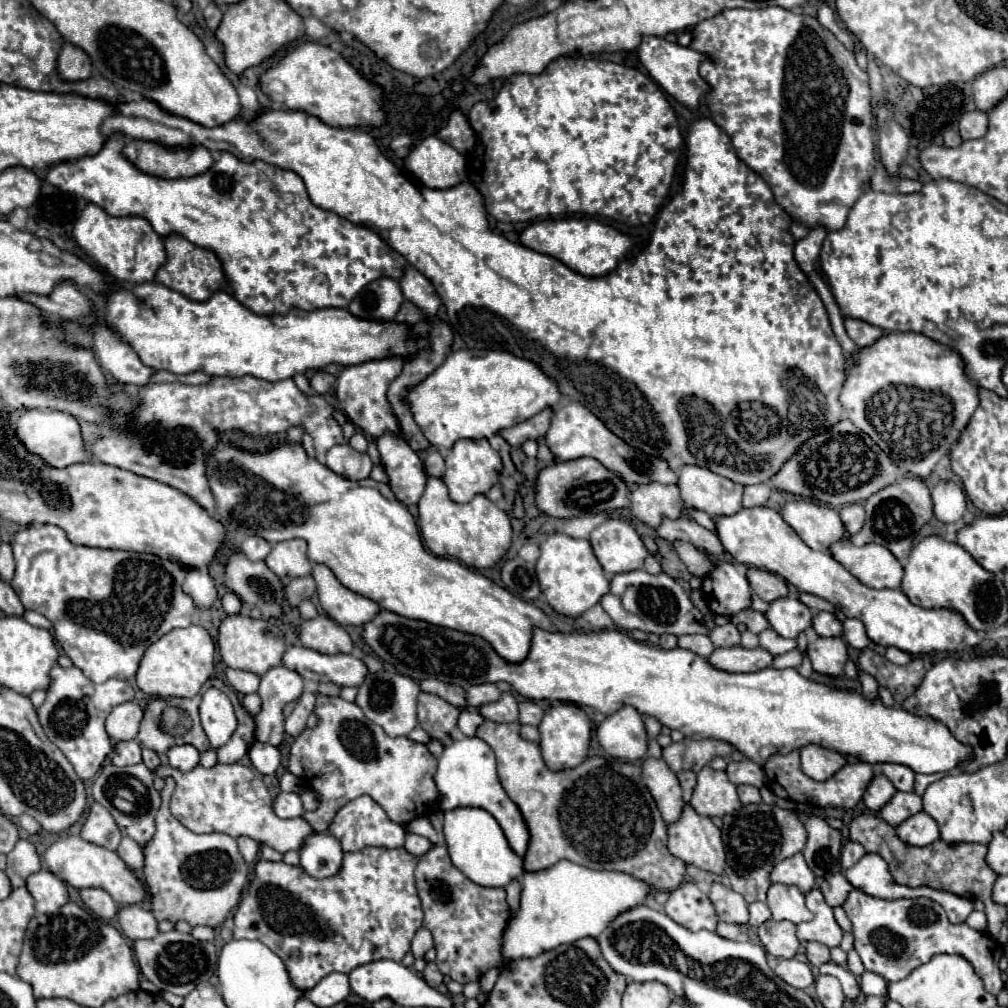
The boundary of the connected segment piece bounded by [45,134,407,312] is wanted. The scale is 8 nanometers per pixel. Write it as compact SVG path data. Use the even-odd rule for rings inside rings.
M111 134L97 154L57 162L49 166L45 178L59 190L77 194L87 202L101 206L109 216L145 216L151 220L151 226L159 236L175 232L189 242L215 252L235 298L247 308L253 308L253 312L289 312L293 306L305 310L347 308L349 300L353 300L353 296L369 282L383 276L393 280L403 278L407 260L399 252L383 242L377 232L351 224L349 220L315 206L307 196L301 176L291 170L281 170L261 160L243 162L233 154L223 152L207 174L167 180L137 170L125 158L123 146L125 136ZM257 172L263 172L267 182L259 182Z

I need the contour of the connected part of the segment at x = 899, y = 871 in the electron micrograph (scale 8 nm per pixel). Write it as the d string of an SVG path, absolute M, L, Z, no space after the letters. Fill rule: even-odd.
M873 814L857 816L849 826L849 836L851 836L851 840L859 842L867 852L879 854L889 864L889 870L897 884L903 884L909 888L929 886L935 890L947 890L947 892L963 896L963 898L967 898L967 896L979 898L985 904L987 934L991 938L997 938L1003 922L1007 920L1007 910L1005 910L1005 906L993 904L993 900L991 900L991 888L993 888L995 874L985 862L987 848L983 844L945 844L943 840L935 840L929 846L913 848L913 846L903 844L897 838L893 826L885 824L883 820L879 820Z

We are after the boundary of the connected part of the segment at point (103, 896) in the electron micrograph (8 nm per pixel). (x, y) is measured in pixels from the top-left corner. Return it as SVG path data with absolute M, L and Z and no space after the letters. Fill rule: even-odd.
M85 888L85 890L81 890L81 900L101 920L111 920L117 914L117 910L119 910L117 902L107 892L101 892L99 888Z

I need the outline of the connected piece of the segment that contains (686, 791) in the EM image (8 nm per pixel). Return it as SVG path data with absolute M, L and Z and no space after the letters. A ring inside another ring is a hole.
M689 770L679 772L677 778L679 778L679 784L681 784L681 788L683 788L683 800L689 802L691 792L693 792L693 788L695 788L695 784L697 784L697 778L695 778L695 774L689 772Z

